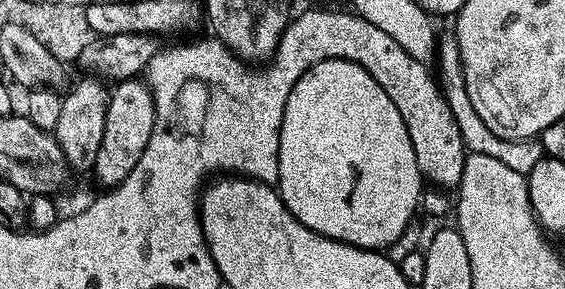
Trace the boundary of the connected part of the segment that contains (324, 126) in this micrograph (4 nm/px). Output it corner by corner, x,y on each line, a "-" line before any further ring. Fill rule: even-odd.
325,61
319,65
313,65
300,79
300,83
296,83
296,87
288,99
288,107
282,124
280,179
277,188
280,190
282,201
288,207
290,214
300,223
304,223
304,227
316,231
321,237
342,241
346,245
355,245
358,249
386,251
389,245
396,244
405,235
410,220
417,213
420,213
420,206
423,204
424,178
417,162
416,149
408,133
408,128
405,127
403,116
389,99
387,91
380,87
380,83
368,71
364,71
364,67
351,61

